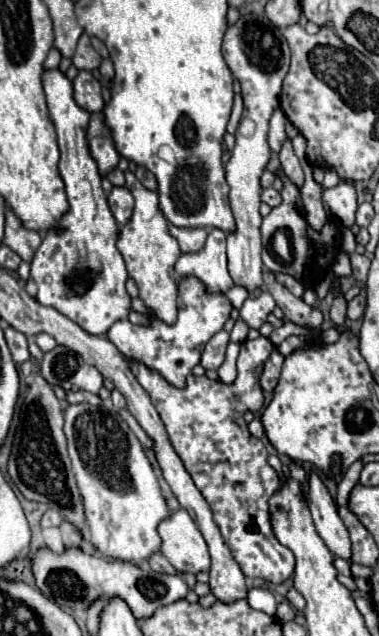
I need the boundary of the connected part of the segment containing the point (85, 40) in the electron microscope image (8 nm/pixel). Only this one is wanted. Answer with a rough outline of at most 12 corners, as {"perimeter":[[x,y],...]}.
{"perimeter":[[89,35],[79,37],[73,65],[93,71],[101,63]]}

